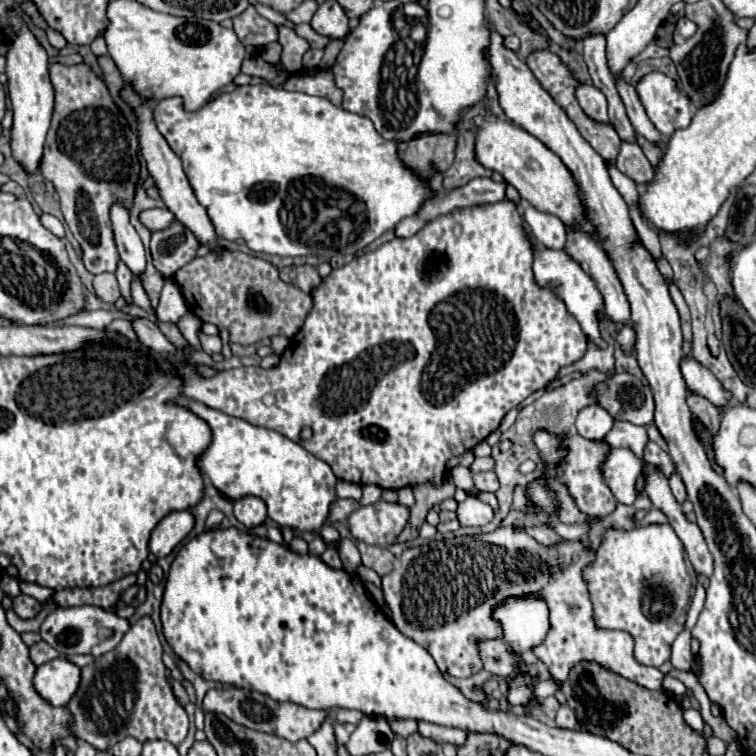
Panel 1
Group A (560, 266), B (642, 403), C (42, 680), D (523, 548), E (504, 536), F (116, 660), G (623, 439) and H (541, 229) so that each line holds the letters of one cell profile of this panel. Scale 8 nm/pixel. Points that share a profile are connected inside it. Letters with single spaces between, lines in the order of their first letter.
A
B
C
D E
F
G
H

